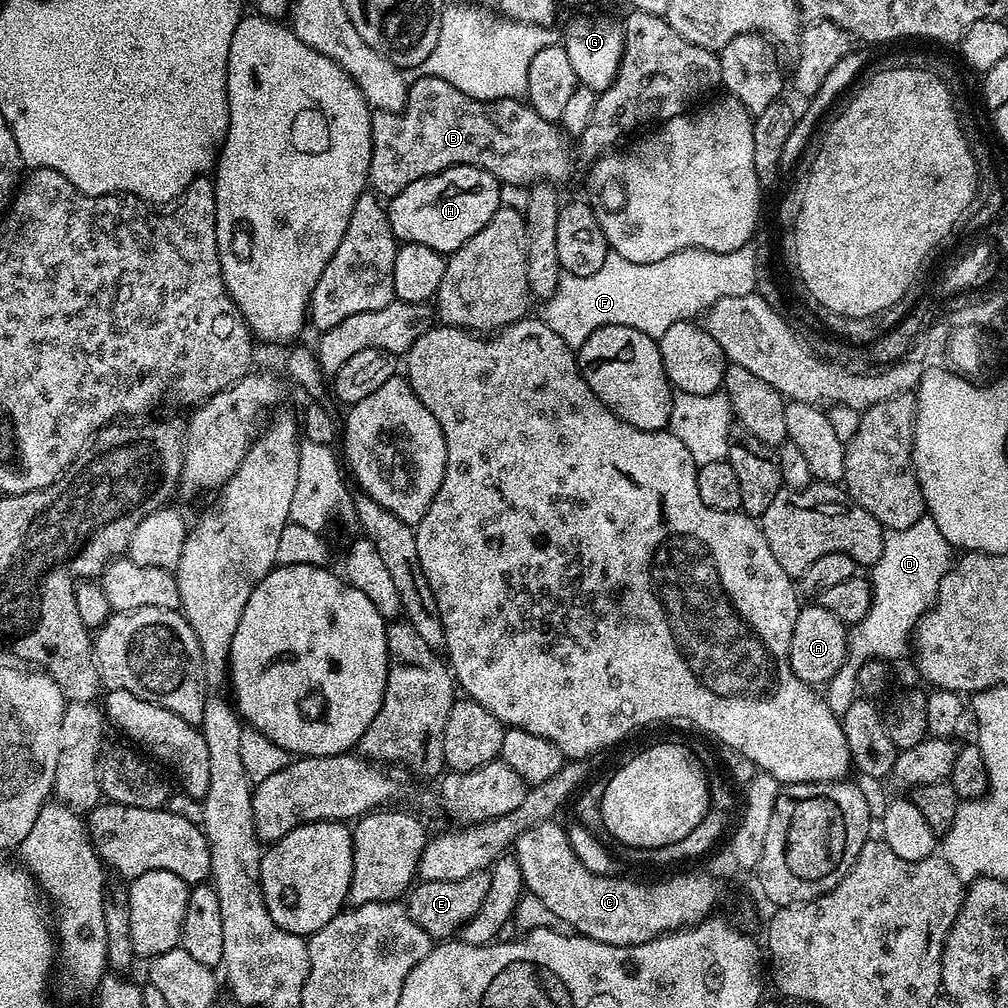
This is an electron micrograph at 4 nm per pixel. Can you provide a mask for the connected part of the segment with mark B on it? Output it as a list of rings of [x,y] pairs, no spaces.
[[[416,76],[411,81],[410,91],[408,93],[408,104],[400,112],[381,112],[379,110],[372,113],[372,149],[370,150],[370,170],[368,171],[368,182],[371,191],[381,198],[391,198],[398,195],[410,182],[418,182],[418,178],[433,176],[436,172],[446,170],[455,164],[465,164],[466,166],[478,166],[490,174],[501,184],[523,184],[531,186],[533,184],[543,184],[545,182],[560,186],[563,180],[568,180],[572,176],[572,148],[569,137],[562,131],[559,123],[542,118],[542,114],[534,111],[531,104],[523,99],[519,100],[479,100],[470,98],[462,94],[462,90],[454,90],[450,82],[442,82],[442,78],[430,78],[429,76]]]

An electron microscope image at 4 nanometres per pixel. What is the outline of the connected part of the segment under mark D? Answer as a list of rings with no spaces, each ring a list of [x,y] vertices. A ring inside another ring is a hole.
[[[930,515],[918,518],[918,522],[914,522],[914,526],[906,526],[906,530],[885,531],[882,558],[878,558],[878,562],[870,568],[872,605],[862,622],[851,625],[848,656],[838,674],[834,674],[834,678],[830,678],[826,685],[826,699],[833,714],[841,718],[844,716],[858,688],[856,674],[865,662],[893,662],[909,655],[916,623],[936,601],[938,586],[953,563],[954,549],[946,542],[946,538],[942,538],[938,522],[934,522]]]

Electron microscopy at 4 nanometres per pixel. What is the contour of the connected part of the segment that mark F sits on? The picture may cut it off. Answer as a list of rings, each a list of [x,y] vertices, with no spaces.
[[[752,246],[729,252],[687,248],[649,264],[630,262],[609,250],[606,262],[594,274],[561,275],[552,296],[543,301],[542,319],[562,342],[579,350],[586,338],[602,326],[630,326],[658,338],[674,322],[699,317],[722,298],[751,296],[755,292],[756,250]]]

